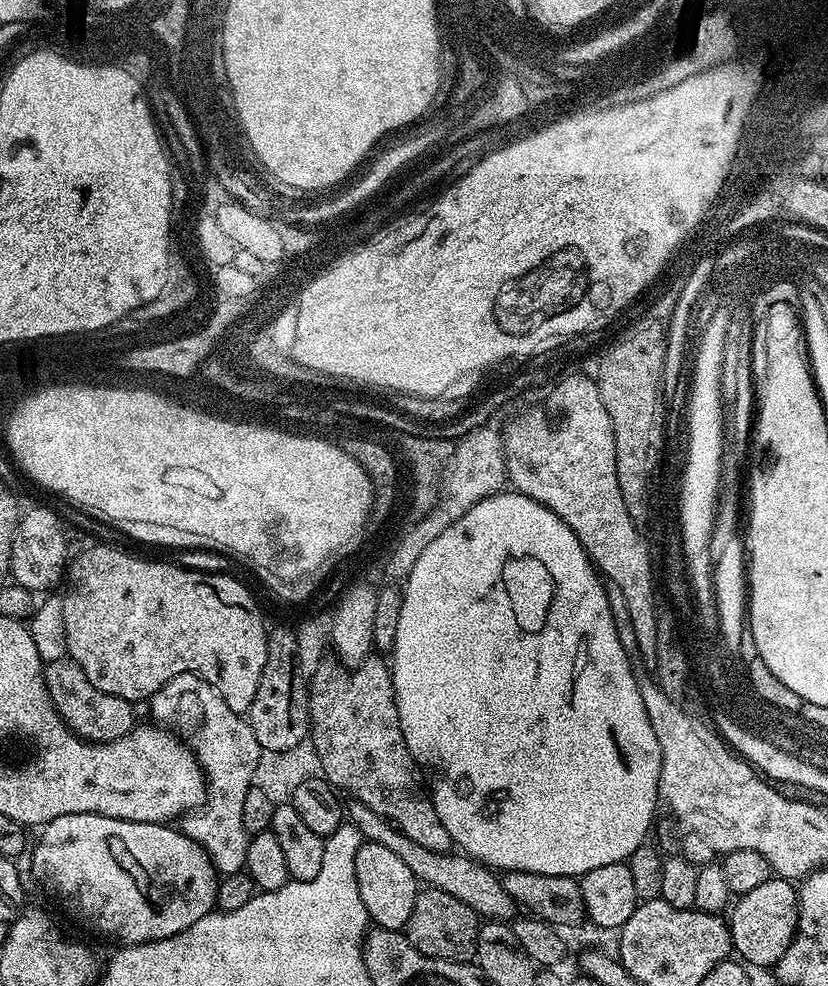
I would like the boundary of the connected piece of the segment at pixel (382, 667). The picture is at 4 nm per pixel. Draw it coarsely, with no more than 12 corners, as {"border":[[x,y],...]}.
{"border":[[389,661],[321,663],[323,779],[428,850],[453,847],[402,738]]}

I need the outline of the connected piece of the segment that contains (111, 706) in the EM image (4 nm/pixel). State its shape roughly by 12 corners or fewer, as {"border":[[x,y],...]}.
{"border":[[71,658],[45,663],[56,713],[81,740],[117,740],[133,701],[98,690]]}

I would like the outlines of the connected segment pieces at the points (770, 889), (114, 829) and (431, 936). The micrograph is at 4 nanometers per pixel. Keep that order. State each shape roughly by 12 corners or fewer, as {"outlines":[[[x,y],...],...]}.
{"outlines":[[[766,880],[731,905],[735,955],[771,969],[800,917],[797,885]],[[62,814],[32,872],[121,945],[216,908],[168,824]],[[428,886],[406,935],[430,958],[468,962],[481,917]]]}

